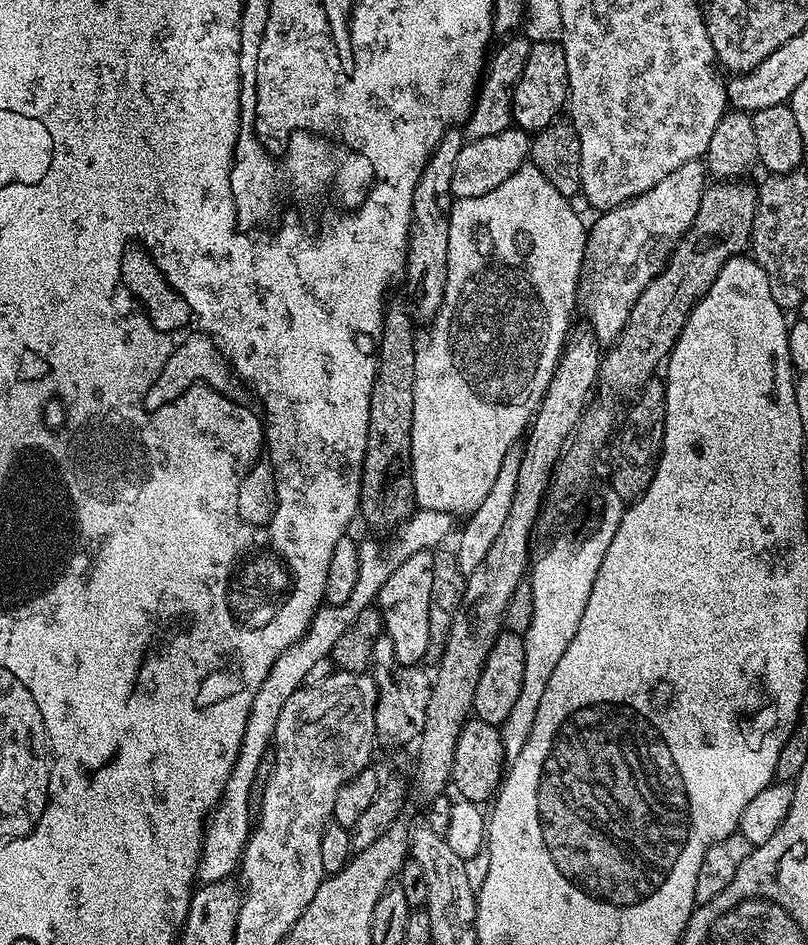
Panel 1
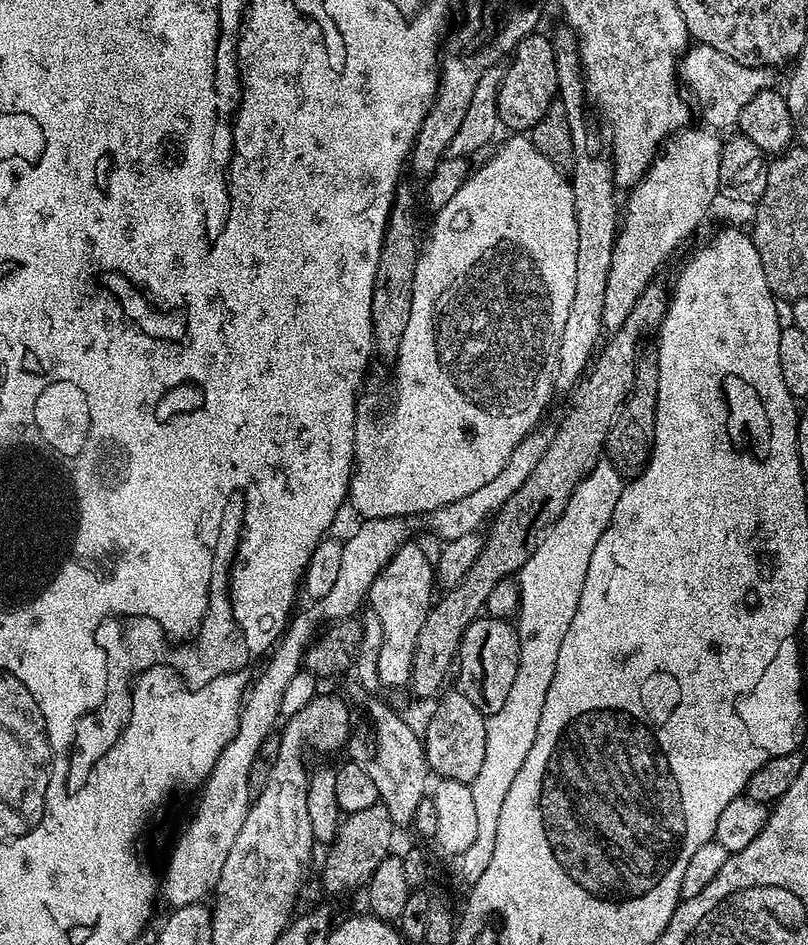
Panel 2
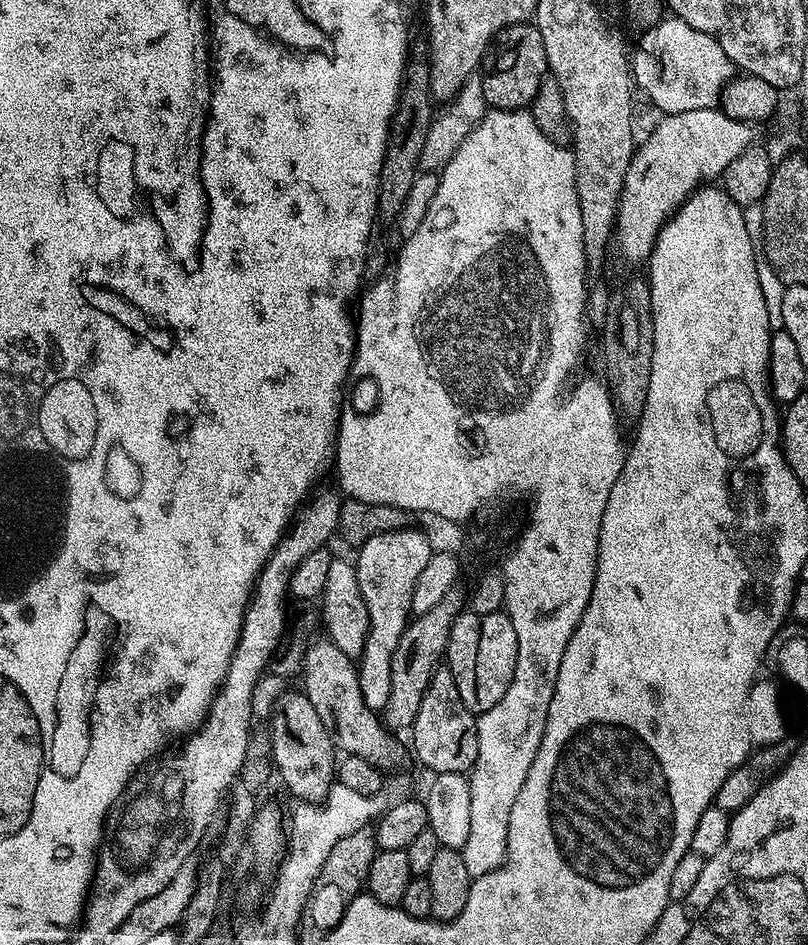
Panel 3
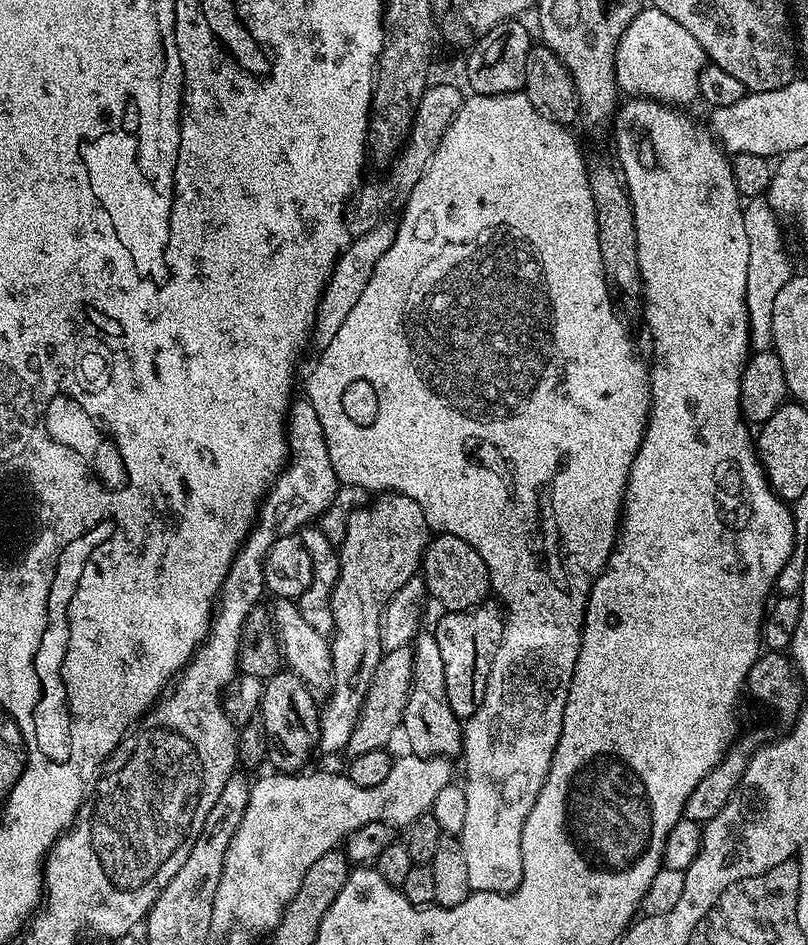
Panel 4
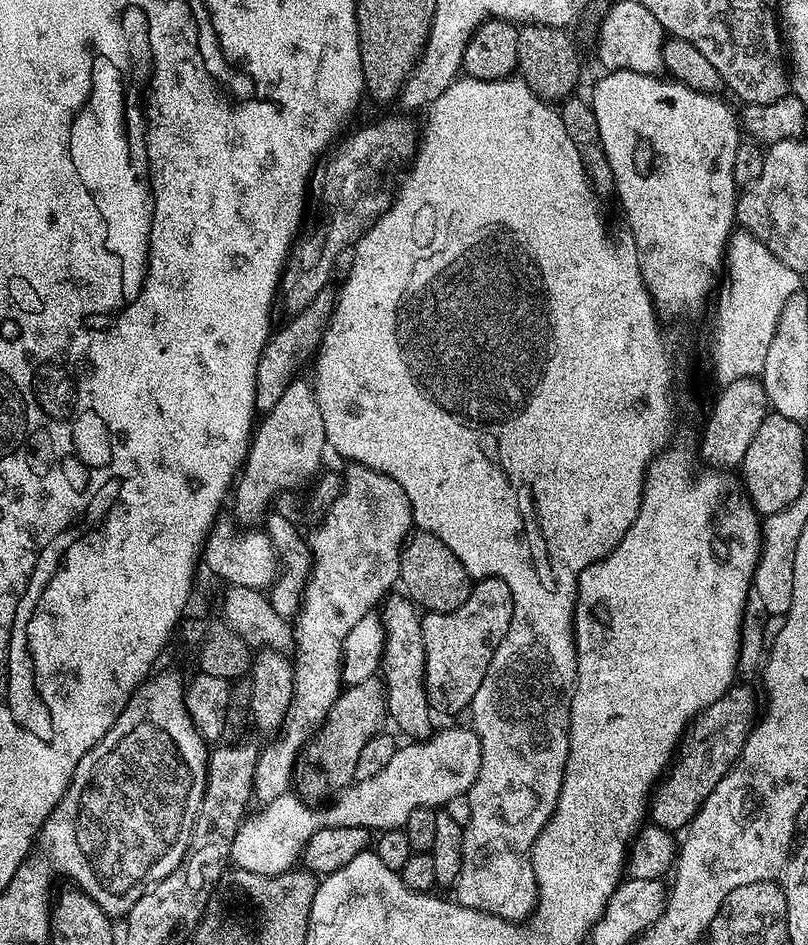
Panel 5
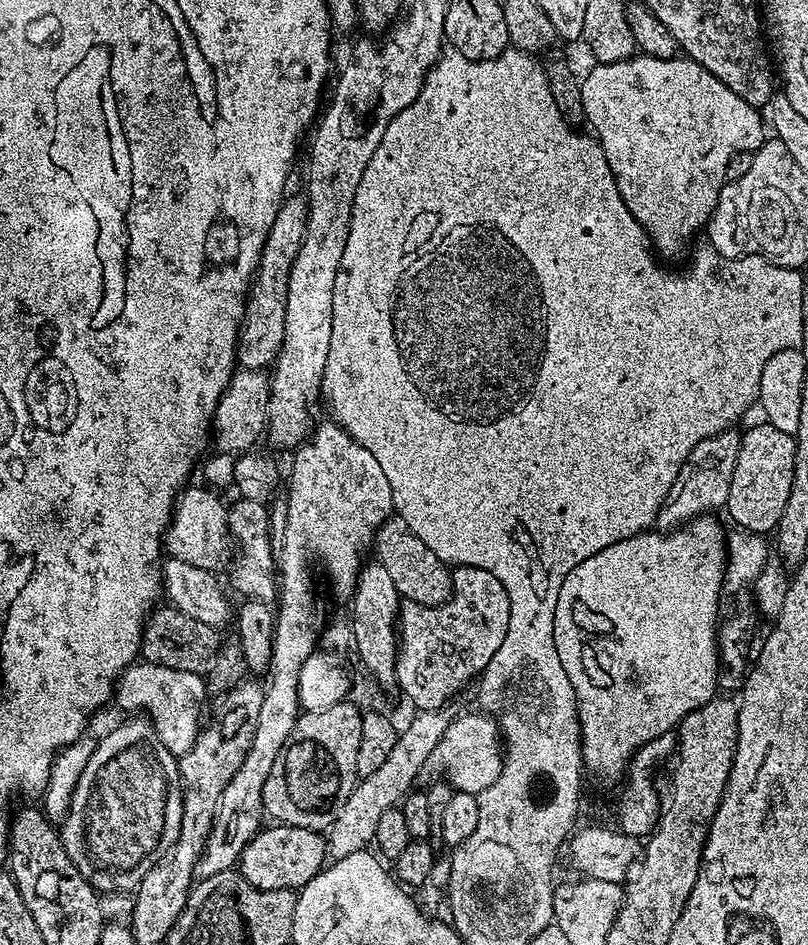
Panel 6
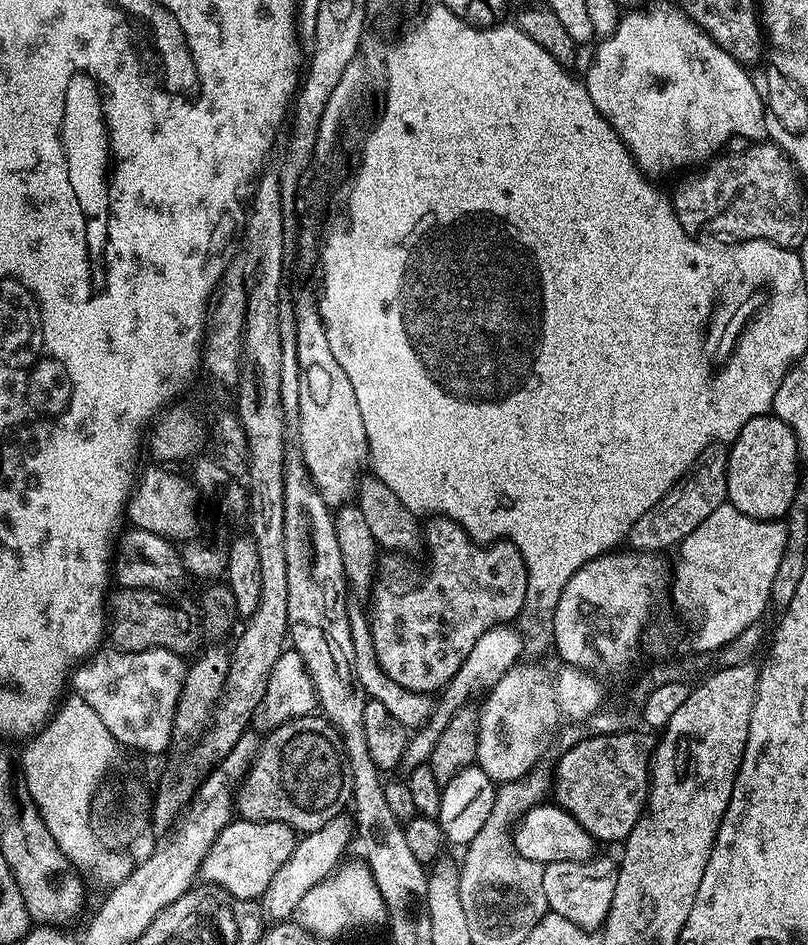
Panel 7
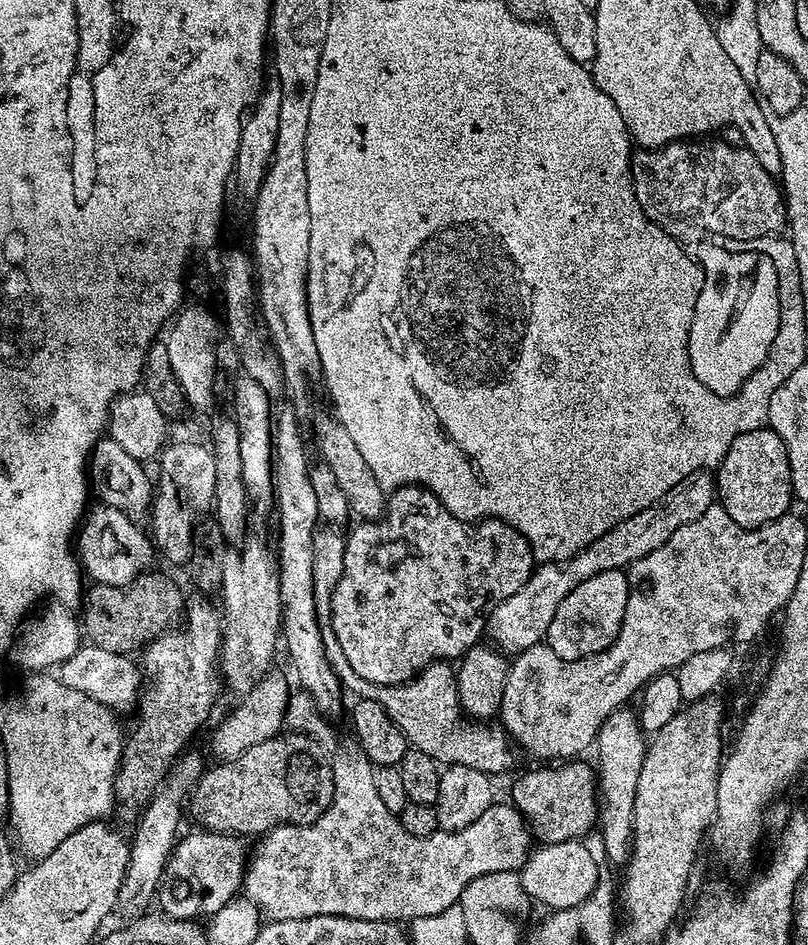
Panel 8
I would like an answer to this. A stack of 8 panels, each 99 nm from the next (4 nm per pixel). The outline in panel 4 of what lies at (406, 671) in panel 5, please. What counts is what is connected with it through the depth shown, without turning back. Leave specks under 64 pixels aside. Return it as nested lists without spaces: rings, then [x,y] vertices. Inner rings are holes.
[[[420,630],[411,650],[412,685],[402,721],[402,733],[408,739],[407,751],[414,756],[459,757],[464,747],[464,729],[460,717],[450,710],[450,702],[446,698],[446,674],[435,635],[431,631]]]

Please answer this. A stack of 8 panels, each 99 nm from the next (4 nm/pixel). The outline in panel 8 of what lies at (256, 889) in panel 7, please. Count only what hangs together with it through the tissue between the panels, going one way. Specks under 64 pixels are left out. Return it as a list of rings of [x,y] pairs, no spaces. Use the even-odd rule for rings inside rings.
[[[195,831],[173,848],[158,885],[159,911],[173,920],[212,917],[238,896],[244,883],[245,841],[227,832]]]

